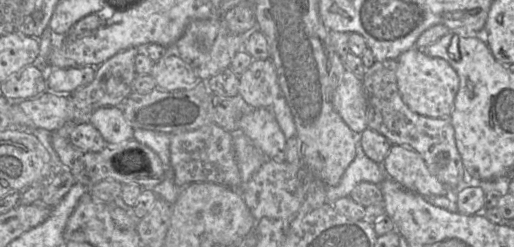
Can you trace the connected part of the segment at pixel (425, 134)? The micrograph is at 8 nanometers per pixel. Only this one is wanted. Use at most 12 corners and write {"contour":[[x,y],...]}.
{"contour":[[397,60],[366,69],[367,126],[414,150],[455,192],[469,183],[450,116],[410,110]]}

